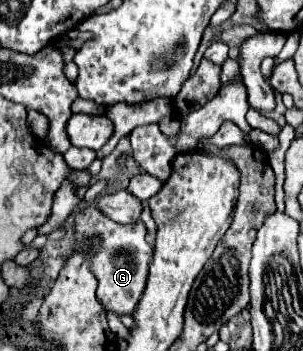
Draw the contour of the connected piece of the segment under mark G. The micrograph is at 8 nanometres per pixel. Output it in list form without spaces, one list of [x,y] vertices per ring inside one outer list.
[[[97,206],[87,208],[85,212],[77,214],[77,242],[89,236],[99,234],[103,238],[103,248],[95,254],[93,260],[93,272],[99,280],[97,286],[97,300],[103,304],[105,310],[111,310],[119,316],[133,314],[135,306],[143,294],[145,282],[147,282],[147,270],[153,256],[153,248],[145,242],[145,226],[143,222],[137,224],[117,224],[103,216],[103,212],[97,210]]]

